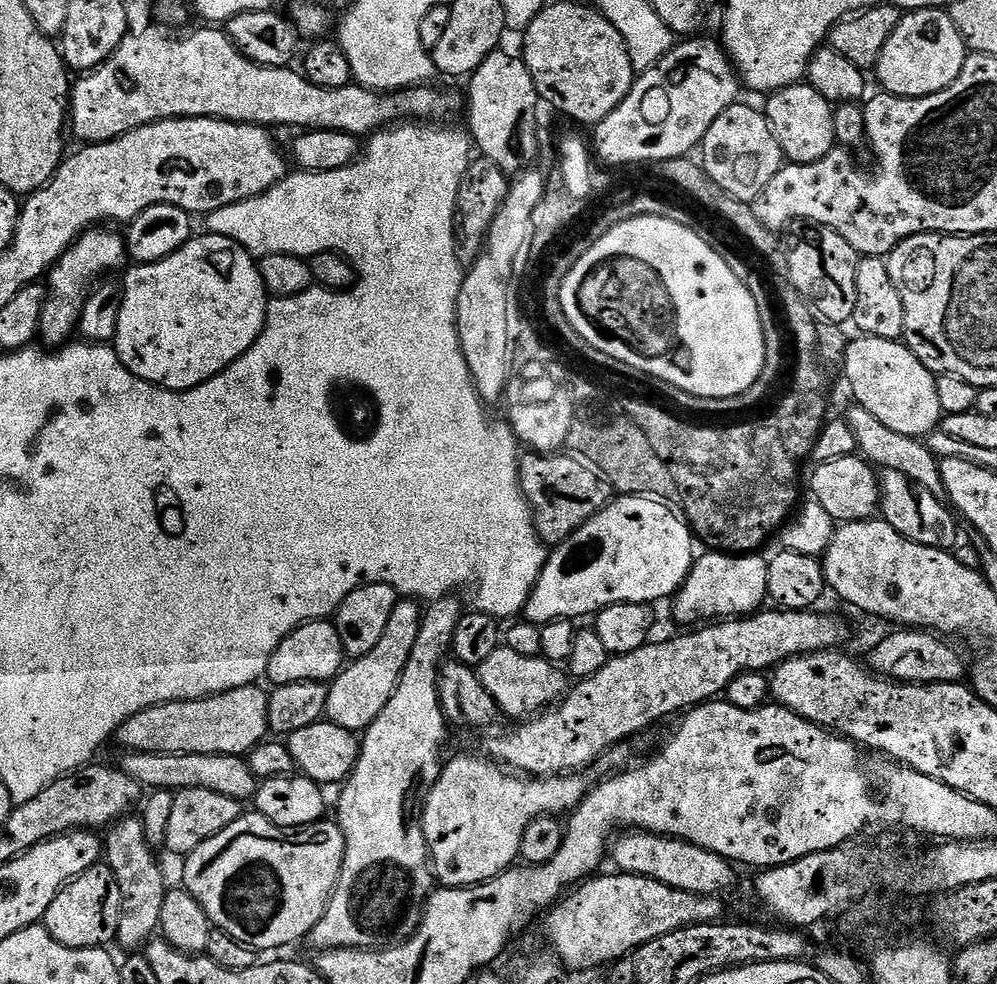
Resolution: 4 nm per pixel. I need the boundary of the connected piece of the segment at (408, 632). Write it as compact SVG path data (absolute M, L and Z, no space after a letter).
M412 598L397 599L394 614L390 614L390 619L386 621L386 630L374 645L374 650L370 650L370 654L365 656L355 657L328 684L325 706L327 723L337 724L357 734L369 728L374 718L382 714L386 702L390 702L402 678L402 670L406 670L406 662L410 662L410 650L414 650L421 623L421 605Z

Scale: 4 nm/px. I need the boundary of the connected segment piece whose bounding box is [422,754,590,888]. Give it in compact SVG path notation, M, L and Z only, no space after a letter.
M479 755L456 756L449 764L447 761L424 800L422 823L428 855L435 879L445 888L469 888L507 872L517 863L526 826L539 816L571 813L590 787L584 774L529 778L505 770L487 755Z

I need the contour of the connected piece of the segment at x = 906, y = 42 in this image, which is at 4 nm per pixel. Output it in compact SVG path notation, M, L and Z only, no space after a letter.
M917 8L901 15L890 42L882 46L874 75L880 79L885 93L890 96L929 96L938 94L962 74L962 66L969 56L958 26L943 8Z

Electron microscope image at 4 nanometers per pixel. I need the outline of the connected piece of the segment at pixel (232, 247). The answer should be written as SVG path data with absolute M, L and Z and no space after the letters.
M211 234L193 235L192 239L187 240L174 254L162 258L153 264L136 264L128 272L128 277L123 277L124 297L122 298L122 314L118 314L118 330L114 347L118 358L124 365L131 370L135 376L142 378L151 384L157 384L159 388L165 388L171 392L189 392L191 388L198 387L202 382L214 378L218 373L225 372L231 364L237 363L242 357L248 355L250 346L254 346L256 339L262 334L264 323L268 317L269 294L264 289L262 274L257 257L251 256L243 247L239 240L222 238Z

